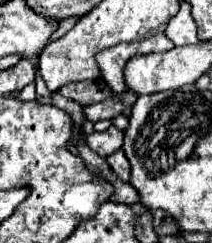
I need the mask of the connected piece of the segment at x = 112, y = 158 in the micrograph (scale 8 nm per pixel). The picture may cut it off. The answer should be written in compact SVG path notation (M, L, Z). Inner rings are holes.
M121 149L115 151L113 155L109 155L109 157L107 157L107 163L109 163L109 167L117 173L119 179L123 179L123 181L129 179L129 161L125 159L125 153L123 153Z

